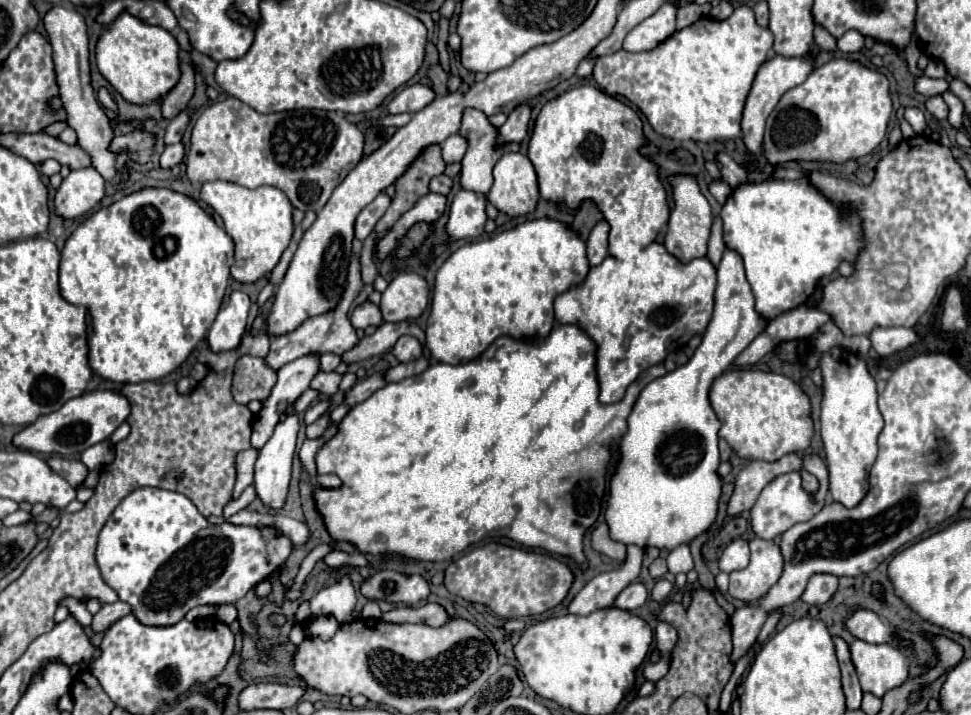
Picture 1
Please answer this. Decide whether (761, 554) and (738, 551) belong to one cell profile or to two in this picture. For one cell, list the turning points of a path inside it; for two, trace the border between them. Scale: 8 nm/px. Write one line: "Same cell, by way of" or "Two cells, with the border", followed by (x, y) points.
Two cells, with the border (730, 574), (732, 573), (732, 571), (741, 571), (742, 569), (748, 567), (749, 560), (751, 557), (749, 540)

